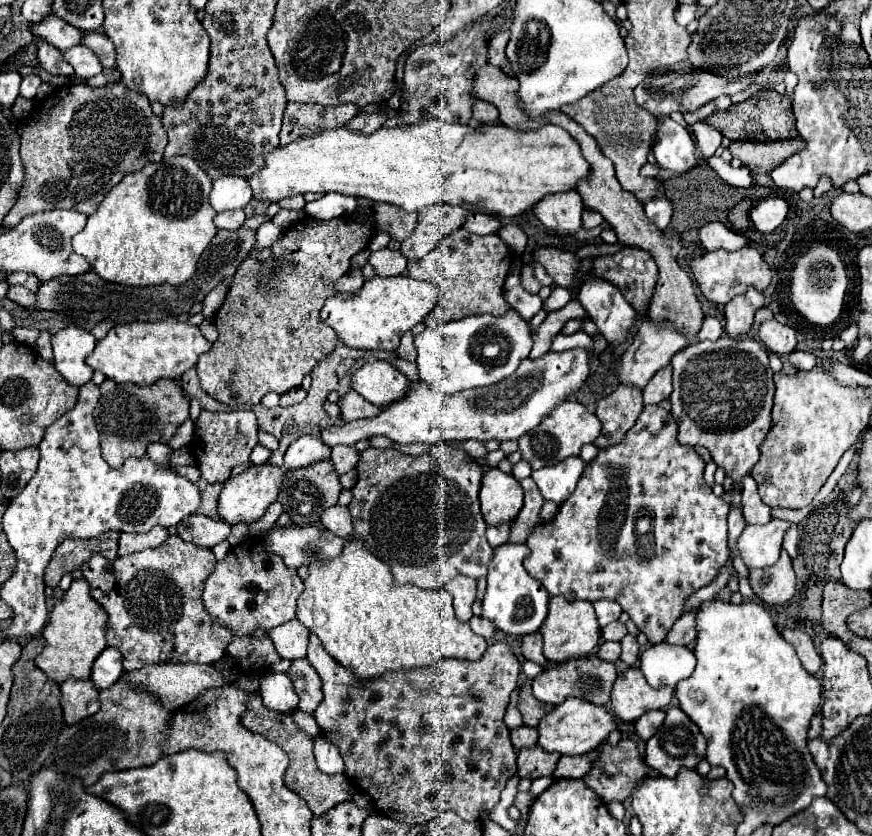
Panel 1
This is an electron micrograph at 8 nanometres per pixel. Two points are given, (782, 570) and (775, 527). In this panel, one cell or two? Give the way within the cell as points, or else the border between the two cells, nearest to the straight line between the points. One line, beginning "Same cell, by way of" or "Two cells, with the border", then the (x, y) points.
Two cells, with the border (751, 570), (773, 566), (780, 559), (783, 549)

